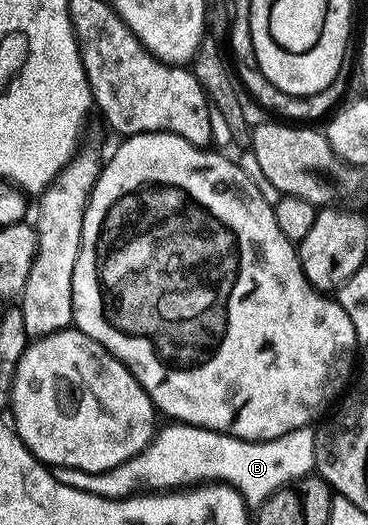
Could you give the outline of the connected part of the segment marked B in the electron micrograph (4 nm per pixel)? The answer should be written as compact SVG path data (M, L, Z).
M167 422L164 428L162 425L156 431L145 450L113 470L86 472L56 464L50 465L50 470L53 478L57 478L57 482L61 482L64 486L73 486L73 490L85 490L85 494L97 494L110 500L125 500L129 496L136 495L140 490L158 494L168 490L183 490L188 486L198 486L204 482L222 482L238 490L243 495L243 501L246 504L258 506L264 504L277 490L286 488L288 484L294 484L296 480L302 480L304 476L312 475L315 472L315 432L300 430L281 434L281 438L273 438L272 440L242 440L224 432L214 432L192 424Z

